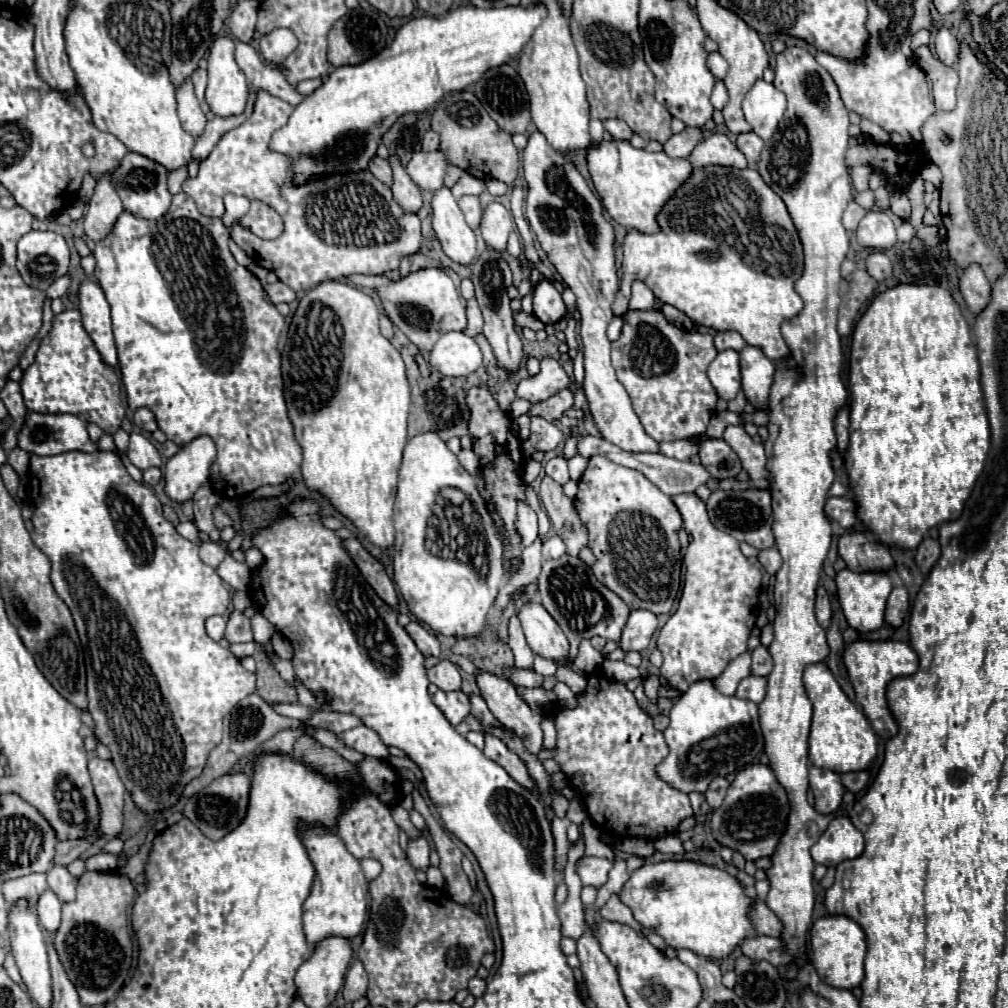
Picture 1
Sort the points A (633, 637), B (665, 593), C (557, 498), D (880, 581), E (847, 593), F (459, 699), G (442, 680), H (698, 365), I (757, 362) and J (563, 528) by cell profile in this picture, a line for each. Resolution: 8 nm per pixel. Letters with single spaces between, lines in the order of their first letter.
A
B
C J
D E
F
G
H
I

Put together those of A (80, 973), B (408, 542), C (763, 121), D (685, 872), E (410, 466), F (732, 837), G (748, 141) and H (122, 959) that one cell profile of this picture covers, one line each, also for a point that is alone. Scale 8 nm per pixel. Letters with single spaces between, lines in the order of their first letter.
A H
B E
C
D
F
G

